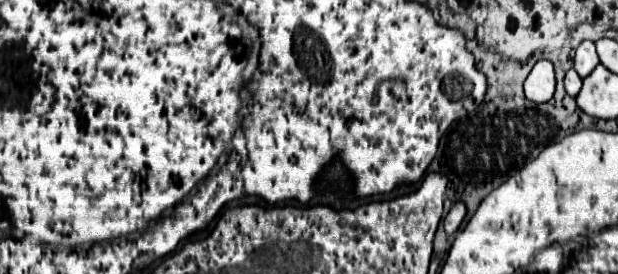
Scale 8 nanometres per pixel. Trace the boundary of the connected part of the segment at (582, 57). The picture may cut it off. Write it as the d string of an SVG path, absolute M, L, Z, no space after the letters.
M582 41L576 49L576 57L574 57L574 69L576 73L584 79L596 65L598 65L598 55L596 55L596 47L592 41Z

